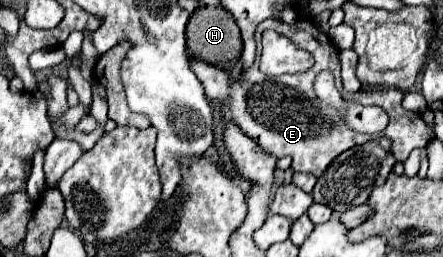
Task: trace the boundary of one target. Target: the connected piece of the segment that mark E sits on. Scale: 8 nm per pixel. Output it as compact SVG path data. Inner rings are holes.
M299 16L295 26L287 26L285 22L277 22L274 19L264 20L257 26L255 37L259 37L255 62L237 80L231 80L227 76L227 72L223 72L221 68L217 68L213 64L207 64L199 58L191 58L191 68L193 68L195 76L199 78L199 82L203 84L205 96L225 104L227 114L229 114L225 118L235 120L237 126L241 126L241 130L245 134L253 136L253 140L257 140L259 146L263 146L263 150L269 150L269 154L273 154L275 158L291 156L293 158L291 168L295 172L309 172L309 174L321 176L325 172L325 168L341 152L377 138L375 134L361 134L361 132L351 130L347 126L347 122L337 114L335 108L323 106L323 102L317 98L315 88L313 88L317 74L323 70L337 72L337 70L341 70L341 64L339 64L339 50L335 50L335 46L329 42L327 36L317 32L315 24L309 18ZM267 29L285 34L295 46L307 50L315 58L313 68L307 70L305 74L281 76L281 78L273 78L273 80L262 74L259 70L262 50L261 34Z

